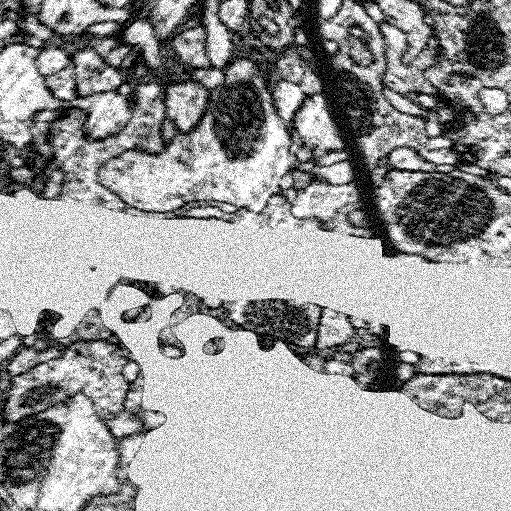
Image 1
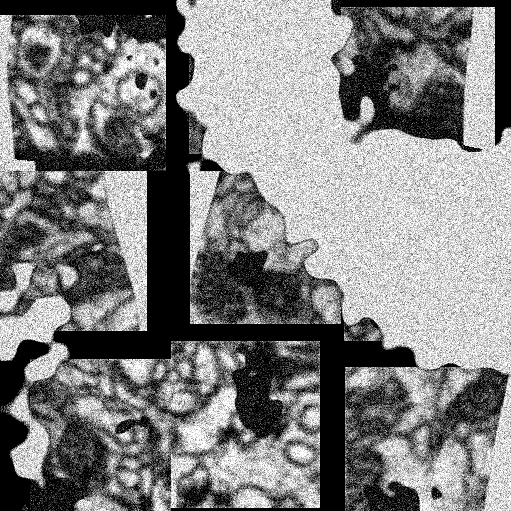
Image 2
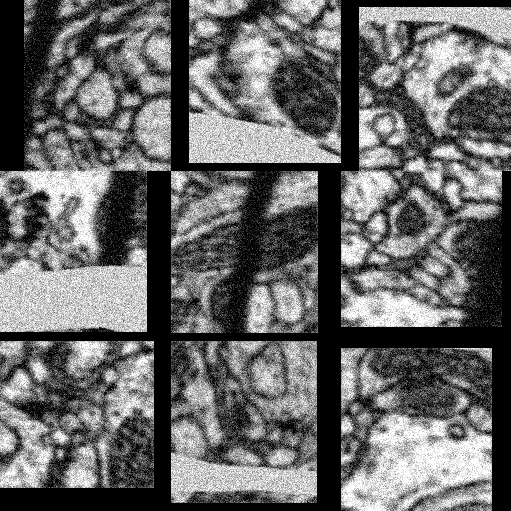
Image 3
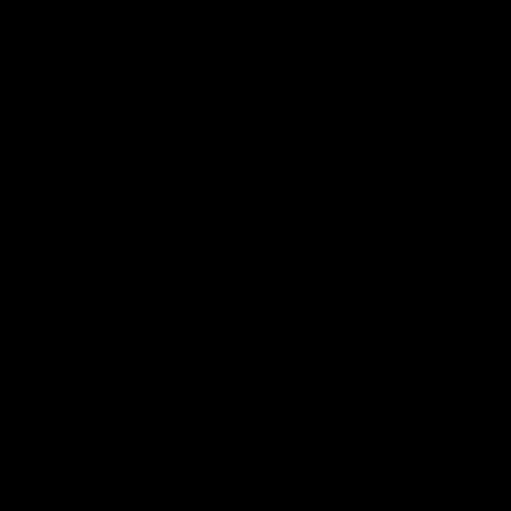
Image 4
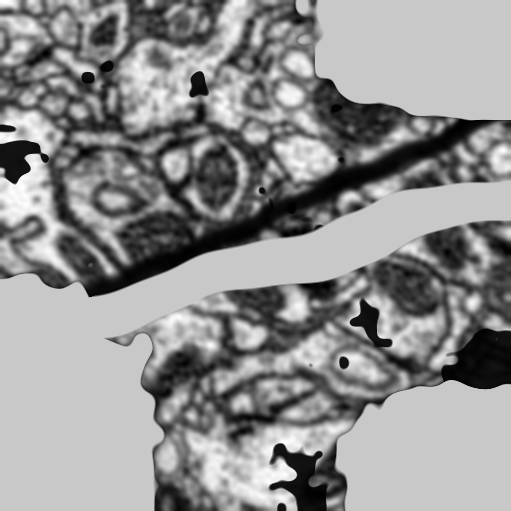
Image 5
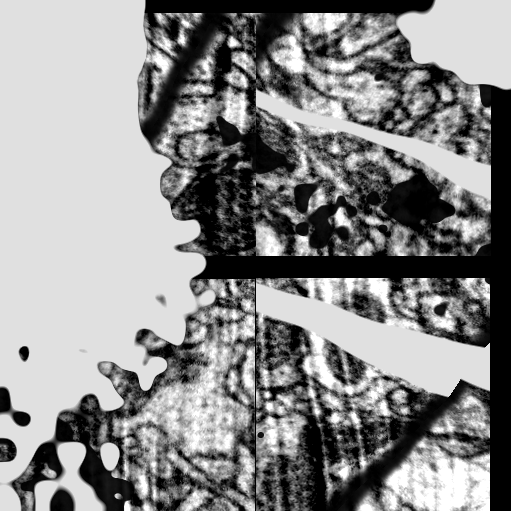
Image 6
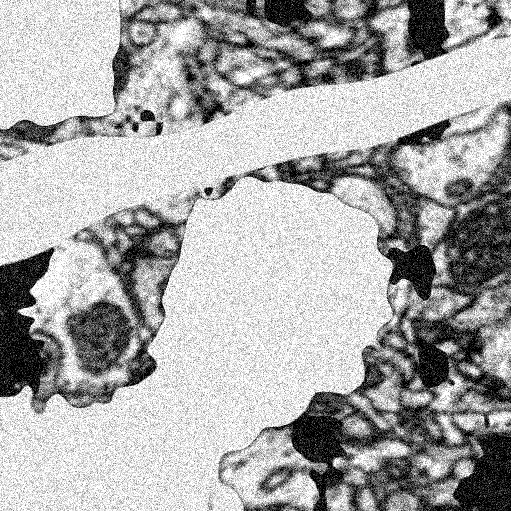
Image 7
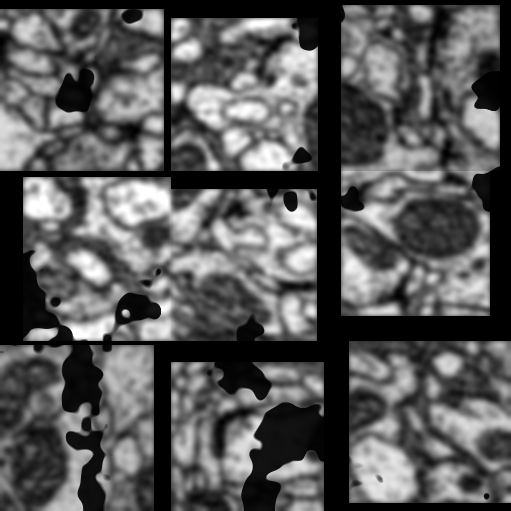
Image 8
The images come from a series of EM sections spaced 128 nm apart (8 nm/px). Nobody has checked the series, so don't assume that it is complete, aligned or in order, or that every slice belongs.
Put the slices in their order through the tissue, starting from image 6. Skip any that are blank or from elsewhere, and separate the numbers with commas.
6, 7, 3, 2, 5, 8, 1

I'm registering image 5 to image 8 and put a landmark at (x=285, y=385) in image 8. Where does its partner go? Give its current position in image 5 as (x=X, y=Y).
(x=301, y=389)

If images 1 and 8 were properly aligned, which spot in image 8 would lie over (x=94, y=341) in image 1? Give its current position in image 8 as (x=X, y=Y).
(x=98, y=306)

